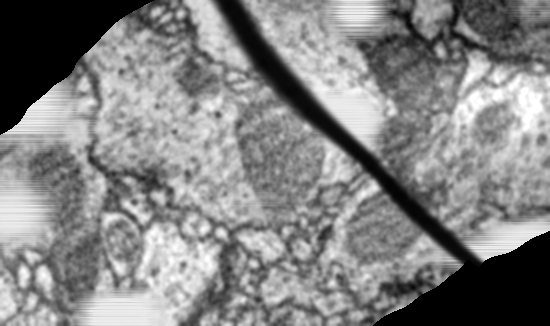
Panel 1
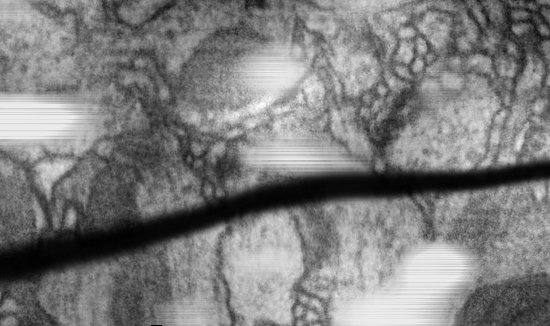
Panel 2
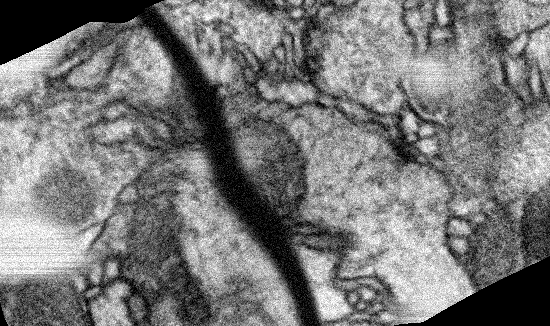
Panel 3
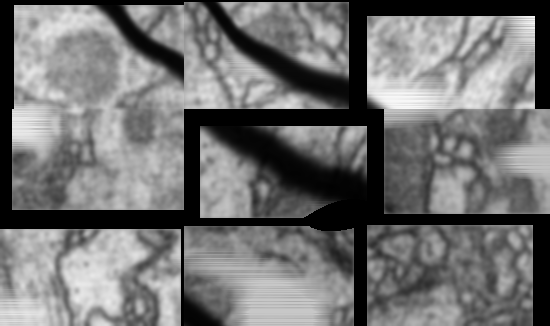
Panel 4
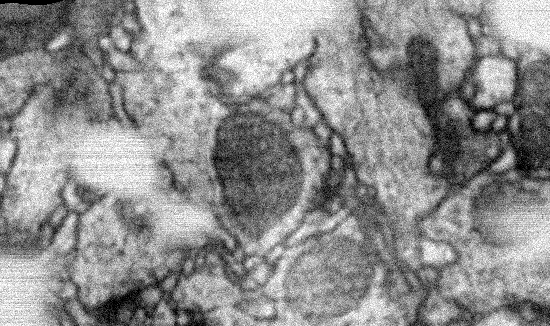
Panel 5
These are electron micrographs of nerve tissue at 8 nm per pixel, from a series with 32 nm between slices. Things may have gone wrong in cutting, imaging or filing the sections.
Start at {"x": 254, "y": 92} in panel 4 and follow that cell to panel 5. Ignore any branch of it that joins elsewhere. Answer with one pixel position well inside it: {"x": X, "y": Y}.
{"x": 285, "y": 98}

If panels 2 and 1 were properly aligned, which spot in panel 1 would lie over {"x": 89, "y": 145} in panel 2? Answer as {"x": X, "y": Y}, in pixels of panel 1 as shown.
{"x": 454, "y": 114}

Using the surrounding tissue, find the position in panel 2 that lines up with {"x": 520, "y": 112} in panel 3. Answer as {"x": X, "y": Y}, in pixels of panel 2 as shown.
{"x": 525, "y": 210}

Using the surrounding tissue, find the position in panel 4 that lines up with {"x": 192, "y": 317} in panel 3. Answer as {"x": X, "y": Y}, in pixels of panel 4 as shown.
{"x": 134, "y": 132}

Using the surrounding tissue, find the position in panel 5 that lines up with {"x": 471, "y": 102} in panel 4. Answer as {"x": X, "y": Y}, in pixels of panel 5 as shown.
{"x": 45, "y": 183}

